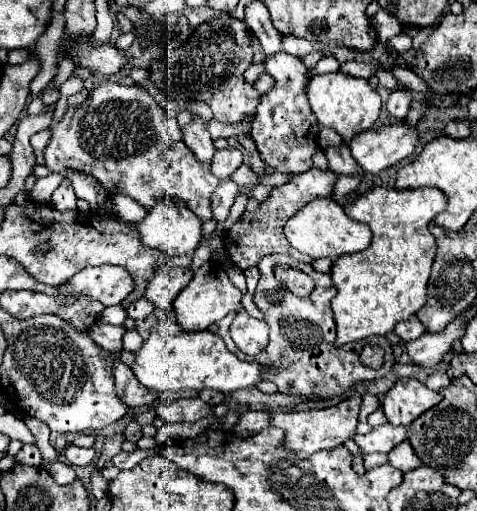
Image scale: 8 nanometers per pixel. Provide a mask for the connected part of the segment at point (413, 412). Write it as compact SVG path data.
M403 377L383 397L383 413L391 425L411 425L419 415L441 401L441 393L431 391L421 381Z

